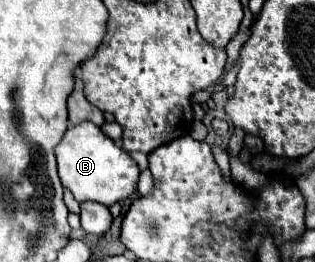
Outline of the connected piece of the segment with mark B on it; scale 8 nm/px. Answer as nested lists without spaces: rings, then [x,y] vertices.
[[[84,121],[74,127],[68,127],[62,141],[54,149],[58,161],[58,175],[66,189],[72,191],[78,203],[82,201],[98,201],[106,207],[130,197],[136,189],[140,169],[136,161],[118,147],[108,135],[100,131],[98,125]]]

